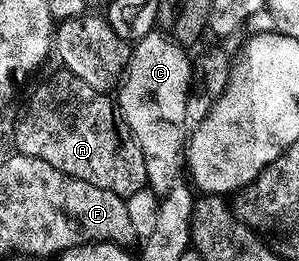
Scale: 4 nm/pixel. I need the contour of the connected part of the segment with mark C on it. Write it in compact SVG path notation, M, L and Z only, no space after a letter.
M164 31L148 32L132 45L127 71L115 92L120 119L143 154L148 187L157 194L171 190L179 183L177 175L183 172L183 151L187 146L185 107L191 83L191 56L189 60L185 52L188 51Z

